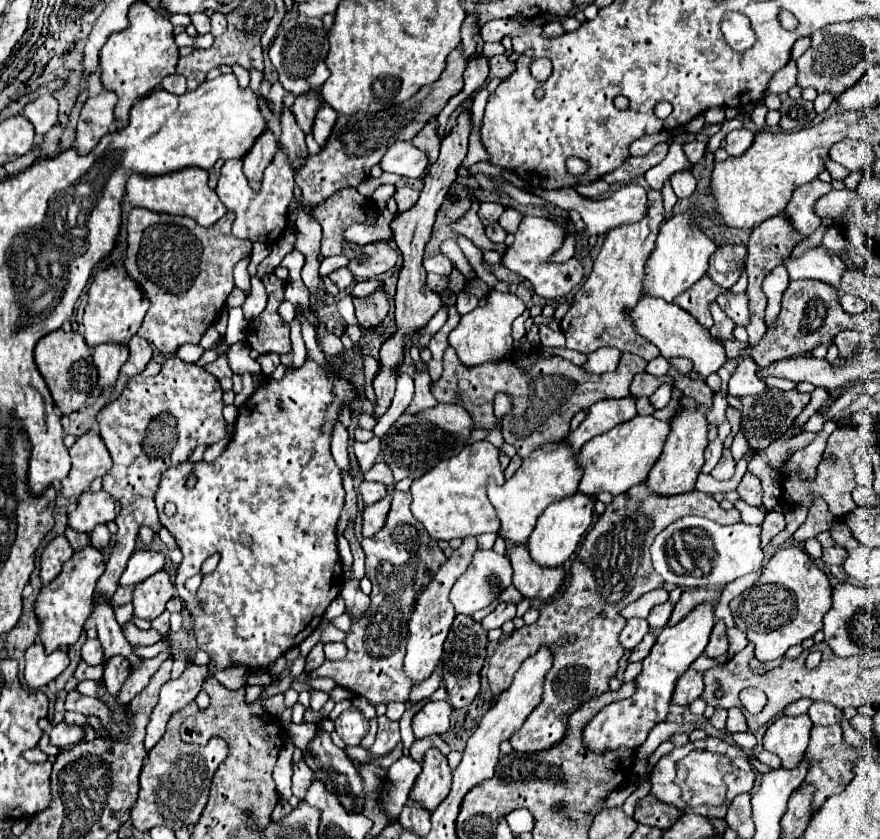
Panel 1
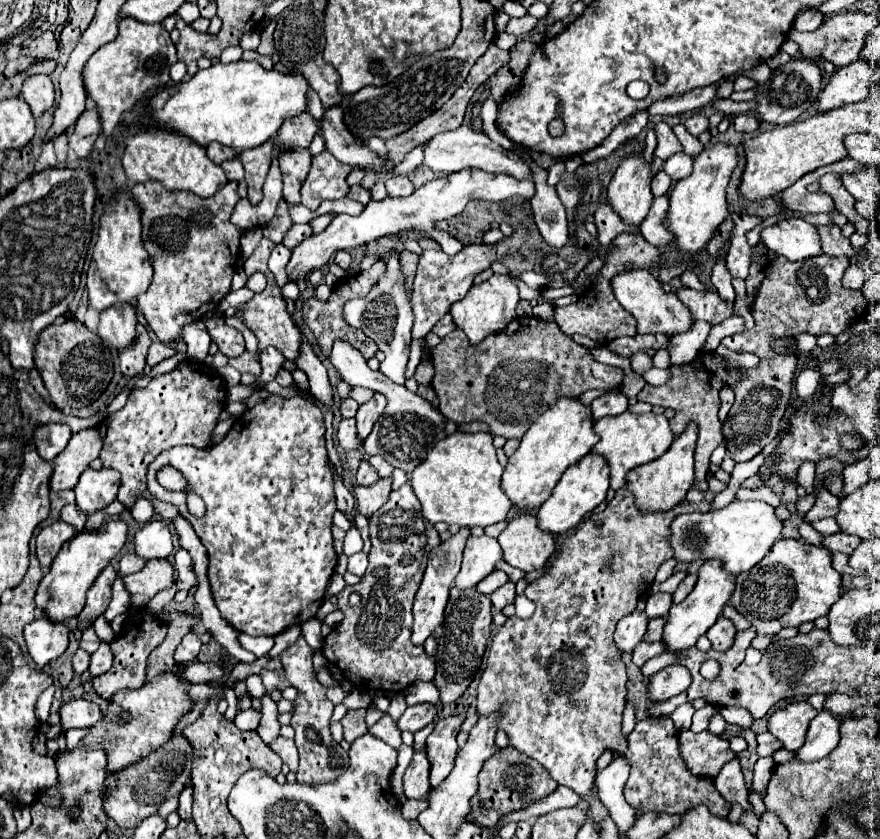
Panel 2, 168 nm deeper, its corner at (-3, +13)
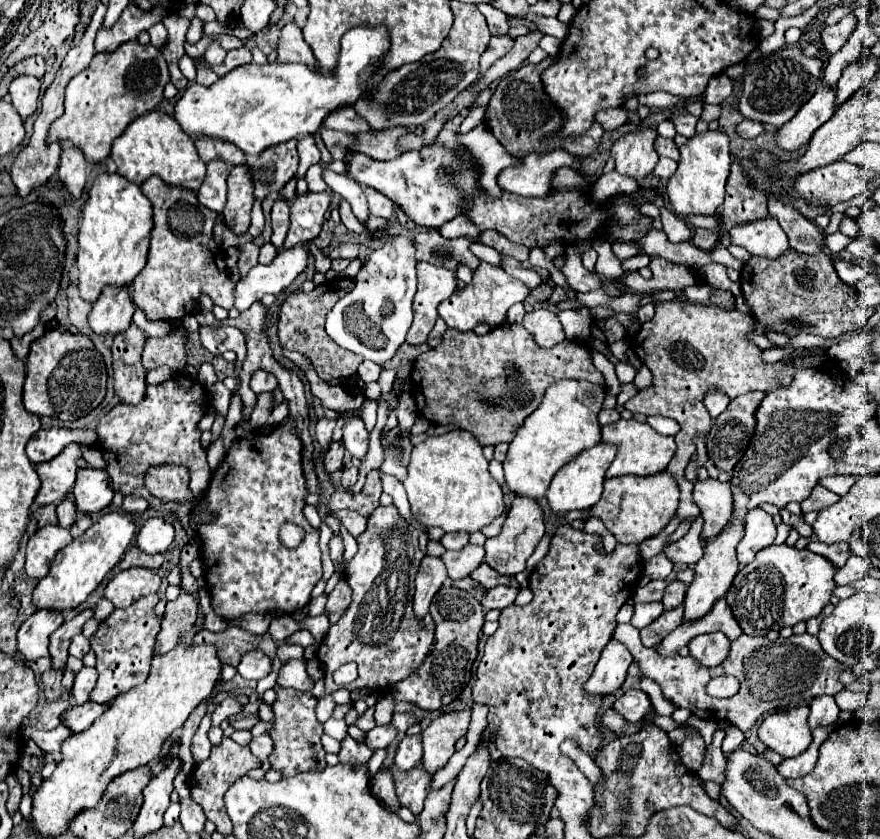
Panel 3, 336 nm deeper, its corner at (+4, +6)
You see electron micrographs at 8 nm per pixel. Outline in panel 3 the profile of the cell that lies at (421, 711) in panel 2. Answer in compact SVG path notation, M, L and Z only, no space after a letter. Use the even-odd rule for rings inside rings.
M389 723L389 725L383 725L383 727L373 727L373 729L367 733L365 743L367 743L371 749L383 749L383 747L387 747L389 743L393 743L393 739L397 739L397 729Z

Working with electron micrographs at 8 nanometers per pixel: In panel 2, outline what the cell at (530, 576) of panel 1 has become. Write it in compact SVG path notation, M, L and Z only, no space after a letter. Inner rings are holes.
M522 512L508 522L506 530L498 536L504 560L524 572L542 568L554 554L554 536L540 530L538 518L532 512Z

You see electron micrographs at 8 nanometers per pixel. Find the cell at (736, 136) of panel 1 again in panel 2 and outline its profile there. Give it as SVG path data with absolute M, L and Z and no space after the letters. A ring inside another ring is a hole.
M738 114L734 118L736 132L754 132L758 130L758 126L760 126L760 120L754 114Z

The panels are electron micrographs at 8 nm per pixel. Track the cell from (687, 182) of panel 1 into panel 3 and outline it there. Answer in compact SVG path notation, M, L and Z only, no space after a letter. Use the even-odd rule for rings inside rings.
M661 157L659 163L655 165L655 171L653 171L653 173L655 173L659 179L669 179L675 171L677 171L677 161L667 159L667 157Z

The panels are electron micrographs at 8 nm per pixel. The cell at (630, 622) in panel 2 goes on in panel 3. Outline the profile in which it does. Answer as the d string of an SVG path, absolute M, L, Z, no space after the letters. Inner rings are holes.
M611 639L607 647L601 653L601 659L591 675L591 679L585 683L585 691L595 695L609 695L615 689L619 689L627 677L627 669L631 665L633 657L629 655L629 649L617 641Z

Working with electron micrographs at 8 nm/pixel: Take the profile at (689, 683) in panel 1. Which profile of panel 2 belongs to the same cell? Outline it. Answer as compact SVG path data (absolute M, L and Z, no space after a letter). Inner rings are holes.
M678 664L666 666L660 672L656 672L654 676L650 676L648 698L652 702L668 700L668 698L684 692L684 688L688 688L690 682L692 682L690 672L684 666L678 666Z

